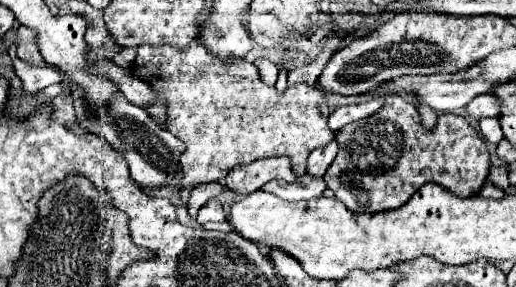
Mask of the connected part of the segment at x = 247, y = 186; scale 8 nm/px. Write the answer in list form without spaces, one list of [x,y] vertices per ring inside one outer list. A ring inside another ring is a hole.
[[[272,157],[272,159],[258,159],[254,163],[234,167],[226,177],[226,187],[234,193],[250,195],[272,179],[284,179],[294,183],[296,175],[290,169],[290,159]]]

